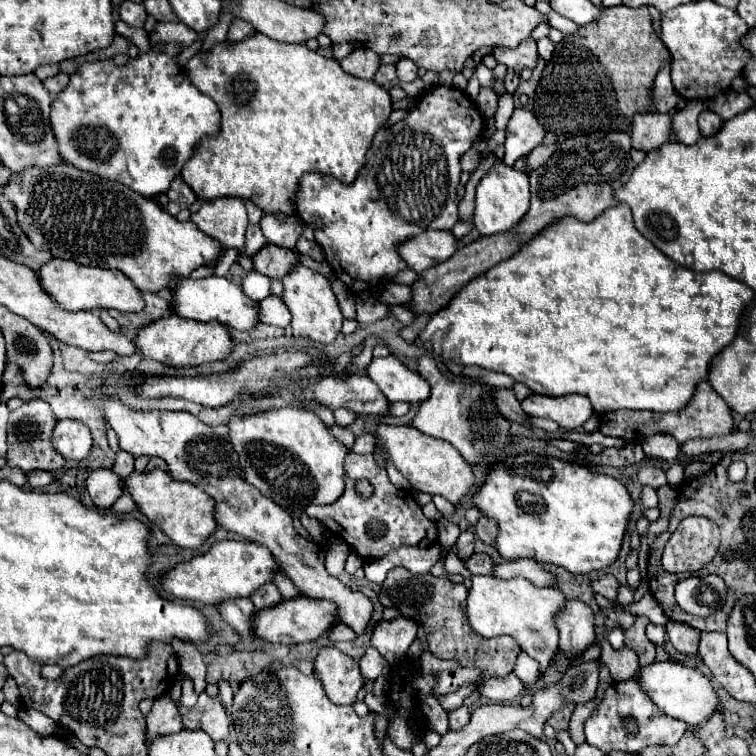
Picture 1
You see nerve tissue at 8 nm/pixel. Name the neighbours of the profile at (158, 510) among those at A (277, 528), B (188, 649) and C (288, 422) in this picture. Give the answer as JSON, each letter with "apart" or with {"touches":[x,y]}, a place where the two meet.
{"A":{"touches":[200,489]},"B":"apart","C":"apart"}

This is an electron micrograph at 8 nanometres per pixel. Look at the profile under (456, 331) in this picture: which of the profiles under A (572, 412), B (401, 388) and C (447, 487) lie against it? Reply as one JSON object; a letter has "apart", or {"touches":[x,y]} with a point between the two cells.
{"A":{"touches":[565,395]},"B":"apart","C":"apart"}

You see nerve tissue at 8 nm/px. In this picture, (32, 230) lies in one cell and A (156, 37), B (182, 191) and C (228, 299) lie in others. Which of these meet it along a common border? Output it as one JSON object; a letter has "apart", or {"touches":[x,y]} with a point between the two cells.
{"A":{"touches":[108,179]},"B":{"touches":[169,213]},"C":{"touches":[175,276]}}

